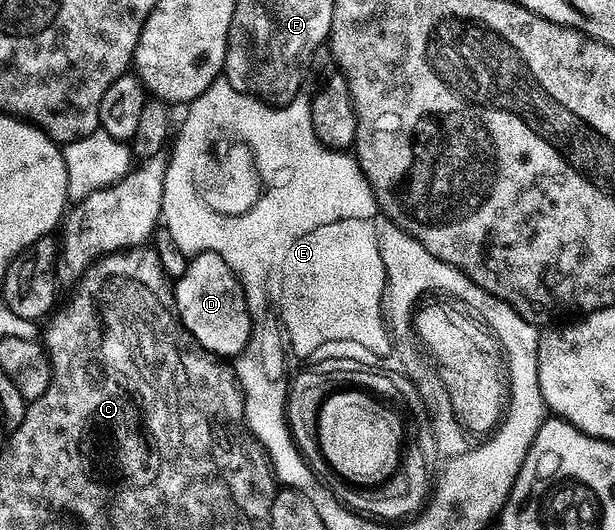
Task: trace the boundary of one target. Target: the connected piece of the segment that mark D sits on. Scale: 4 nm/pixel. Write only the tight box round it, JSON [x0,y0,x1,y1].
[175,252,252,358]

